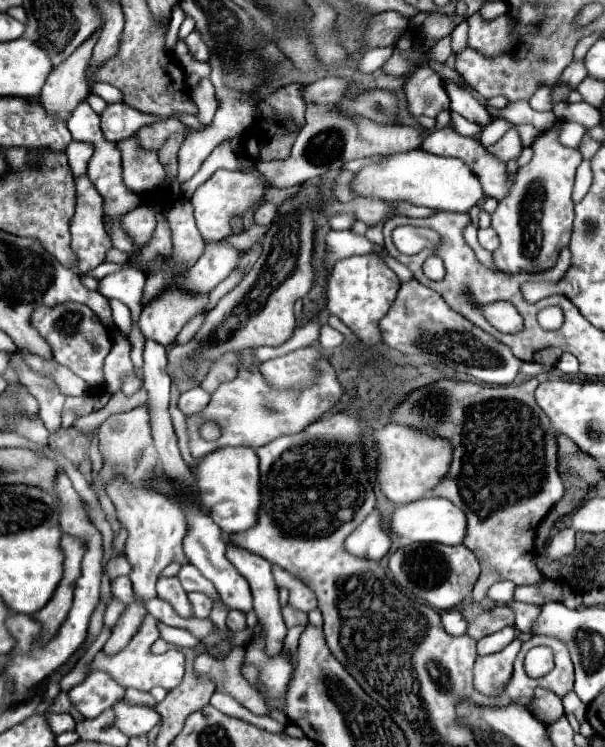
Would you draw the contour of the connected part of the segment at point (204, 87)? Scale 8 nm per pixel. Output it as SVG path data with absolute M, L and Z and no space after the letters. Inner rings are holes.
M210 79L198 81L198 85L192 89L192 99L200 111L198 119L202 121L204 127L208 127L208 123L212 123L212 115L216 113L216 97Z

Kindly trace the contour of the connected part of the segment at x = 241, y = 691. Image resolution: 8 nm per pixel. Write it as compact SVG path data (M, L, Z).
M234 646L225 659L218 661L212 655L198 657L196 669L198 673L208 673L218 687L218 691L226 691L234 695L246 709L250 709L254 715L268 715L266 703L260 697L260 693L250 687L244 677L240 675L240 665L244 661L245 647Z

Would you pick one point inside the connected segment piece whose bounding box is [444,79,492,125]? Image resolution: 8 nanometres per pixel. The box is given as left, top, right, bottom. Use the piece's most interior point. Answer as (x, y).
(461, 100)

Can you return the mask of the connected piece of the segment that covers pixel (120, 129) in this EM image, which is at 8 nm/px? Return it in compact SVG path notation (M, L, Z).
M110 103L104 113L100 115L100 127L108 141L122 141L132 137L140 127L148 125L150 117L124 105L124 103Z

